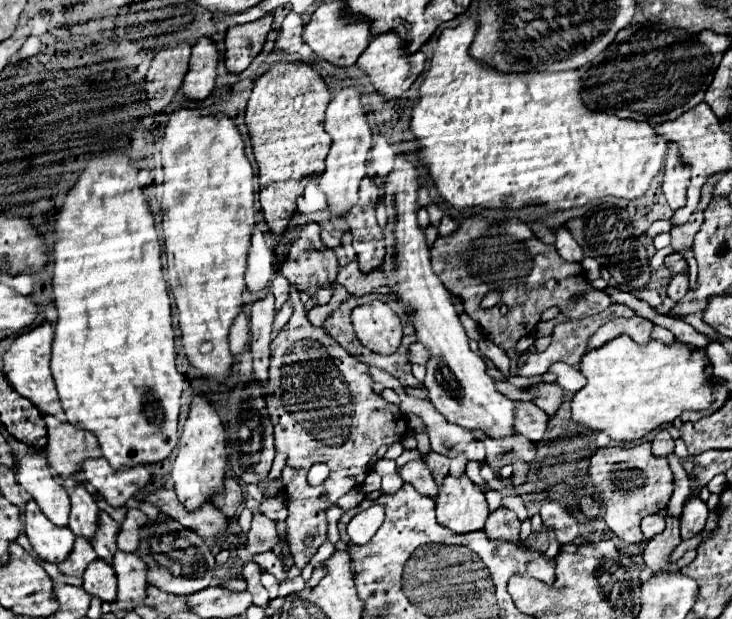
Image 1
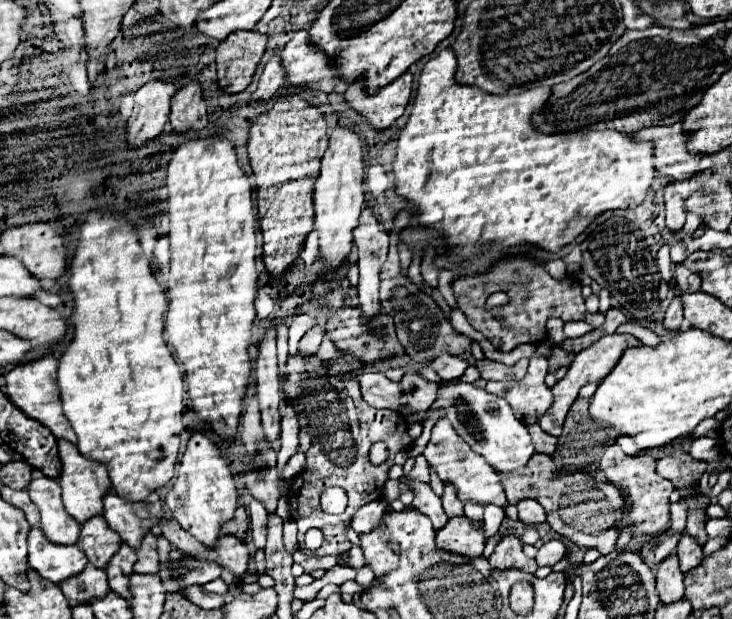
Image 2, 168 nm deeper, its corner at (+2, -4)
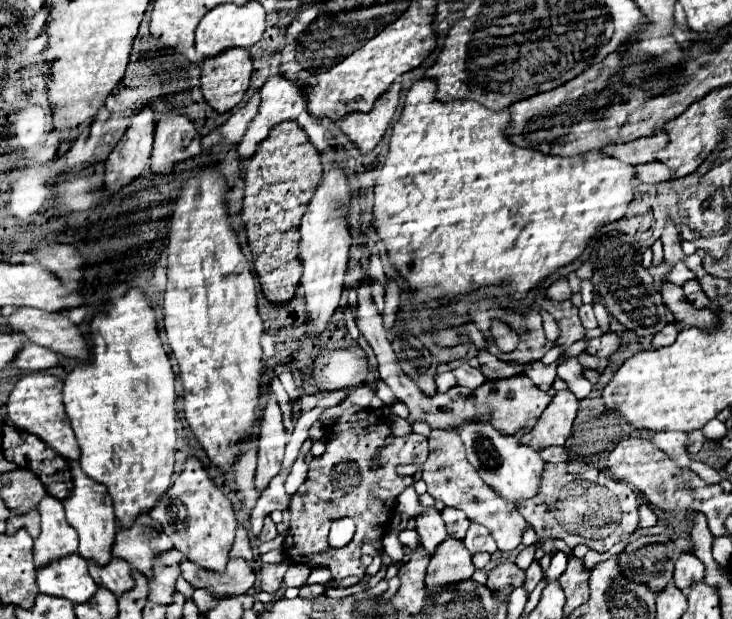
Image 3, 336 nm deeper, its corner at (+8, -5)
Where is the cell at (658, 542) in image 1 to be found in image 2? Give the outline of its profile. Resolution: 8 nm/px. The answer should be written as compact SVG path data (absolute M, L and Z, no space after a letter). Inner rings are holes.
M668 557L656 569L656 590L662 603L676 603L684 599L684 575L678 569L678 559Z

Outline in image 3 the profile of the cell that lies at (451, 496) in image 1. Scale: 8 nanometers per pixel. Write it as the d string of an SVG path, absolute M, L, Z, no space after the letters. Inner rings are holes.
M448 536L440 546L436 548L436 554L430 556L430 566L426 574L426 586L428 594L436 592L438 588L466 580L474 574L472 554L464 546L464 542L456 542L456 538Z

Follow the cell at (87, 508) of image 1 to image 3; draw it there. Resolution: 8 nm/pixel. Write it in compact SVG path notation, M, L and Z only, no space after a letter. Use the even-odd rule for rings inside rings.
M112 558L108 566L96 566L94 562L88 562L88 570L96 584L102 584L114 594L122 594L124 590L130 590L134 586L134 580L130 576L128 562L122 562L122 558Z

